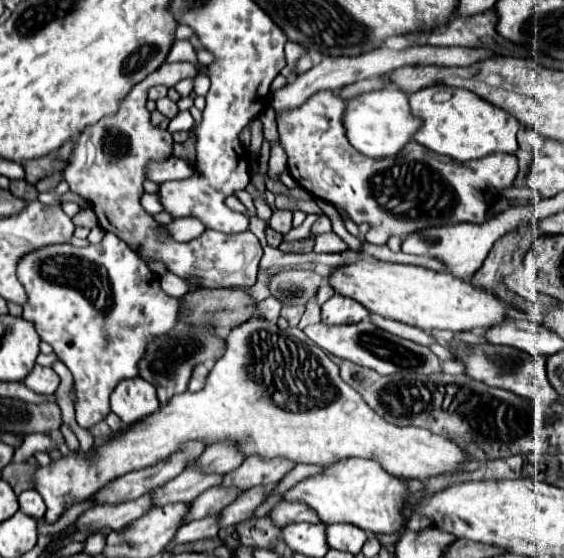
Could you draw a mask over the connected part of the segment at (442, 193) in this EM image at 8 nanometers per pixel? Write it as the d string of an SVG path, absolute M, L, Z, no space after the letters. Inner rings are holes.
M334 91L314 93L314 97L306 101L306 105L298 109L288 109L286 113L276 113L278 135L288 155L288 173L300 183L300 187L304 187L314 197L344 209L356 225L368 223L370 225L370 231L366 235L368 243L386 245L386 241L392 235L406 237L410 233L416 233L418 229L428 229L434 225L482 223L486 221L486 211L490 203L484 201L484 195L488 199L496 199L500 191L512 187L512 181L518 173L518 161L514 155L508 153L492 153L476 161L460 163L446 155L432 153L430 149L422 147L416 141L406 143L402 153L398 153L398 157L384 157L384 159L362 157L362 153L358 153L346 139L342 125L344 109L346 103L342 101L342 97L338 97L338 93Z

